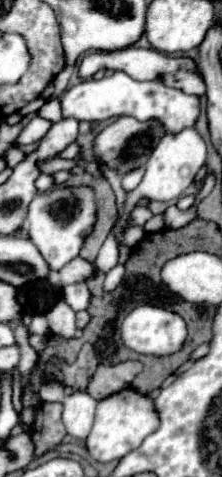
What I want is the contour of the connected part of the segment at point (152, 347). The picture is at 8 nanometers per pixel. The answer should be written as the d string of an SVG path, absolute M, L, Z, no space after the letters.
M137 306L125 320L123 320L123 326L121 326L121 340L123 344L137 352L137 354L149 354L149 356L169 356L169 354L175 354L183 348L183 342L187 338L187 326L185 326L185 320L175 314L175 312L169 312L165 308L157 308L157 306Z

